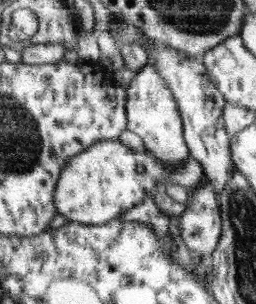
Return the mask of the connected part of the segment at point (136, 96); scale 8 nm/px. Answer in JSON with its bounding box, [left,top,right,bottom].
[127,63,192,168]

